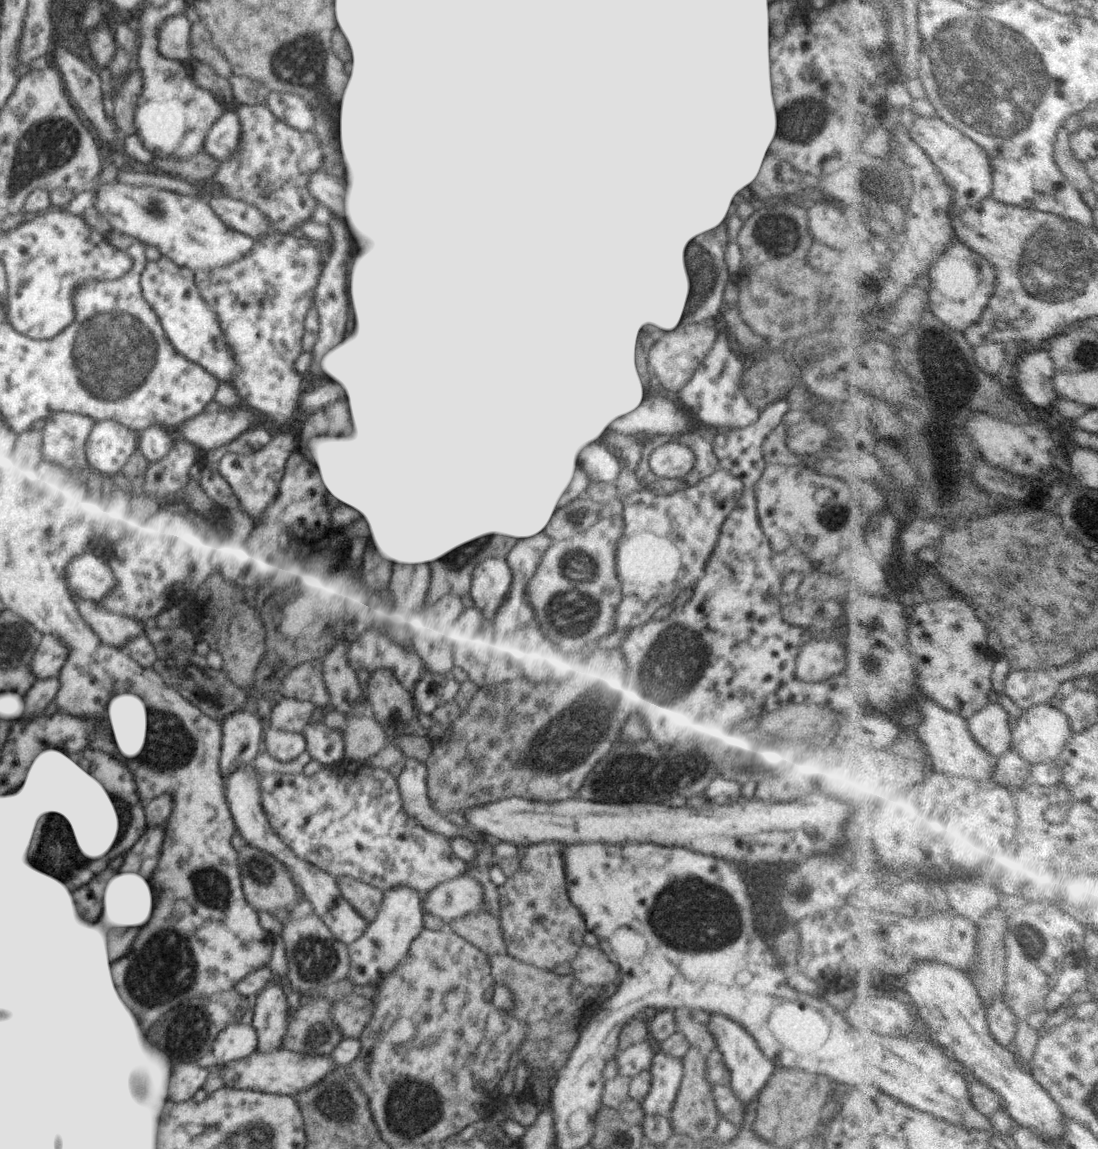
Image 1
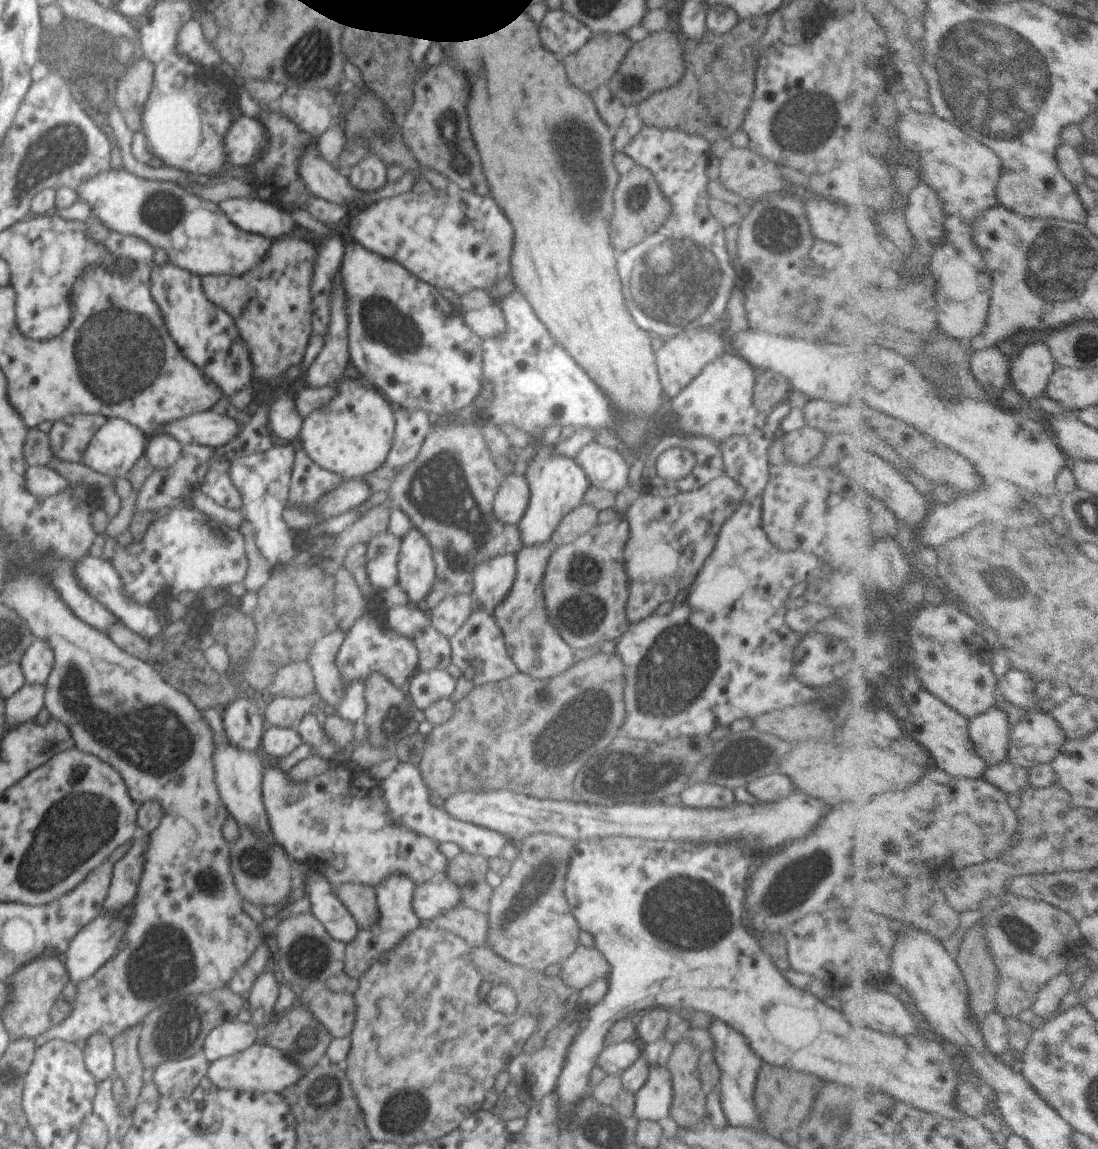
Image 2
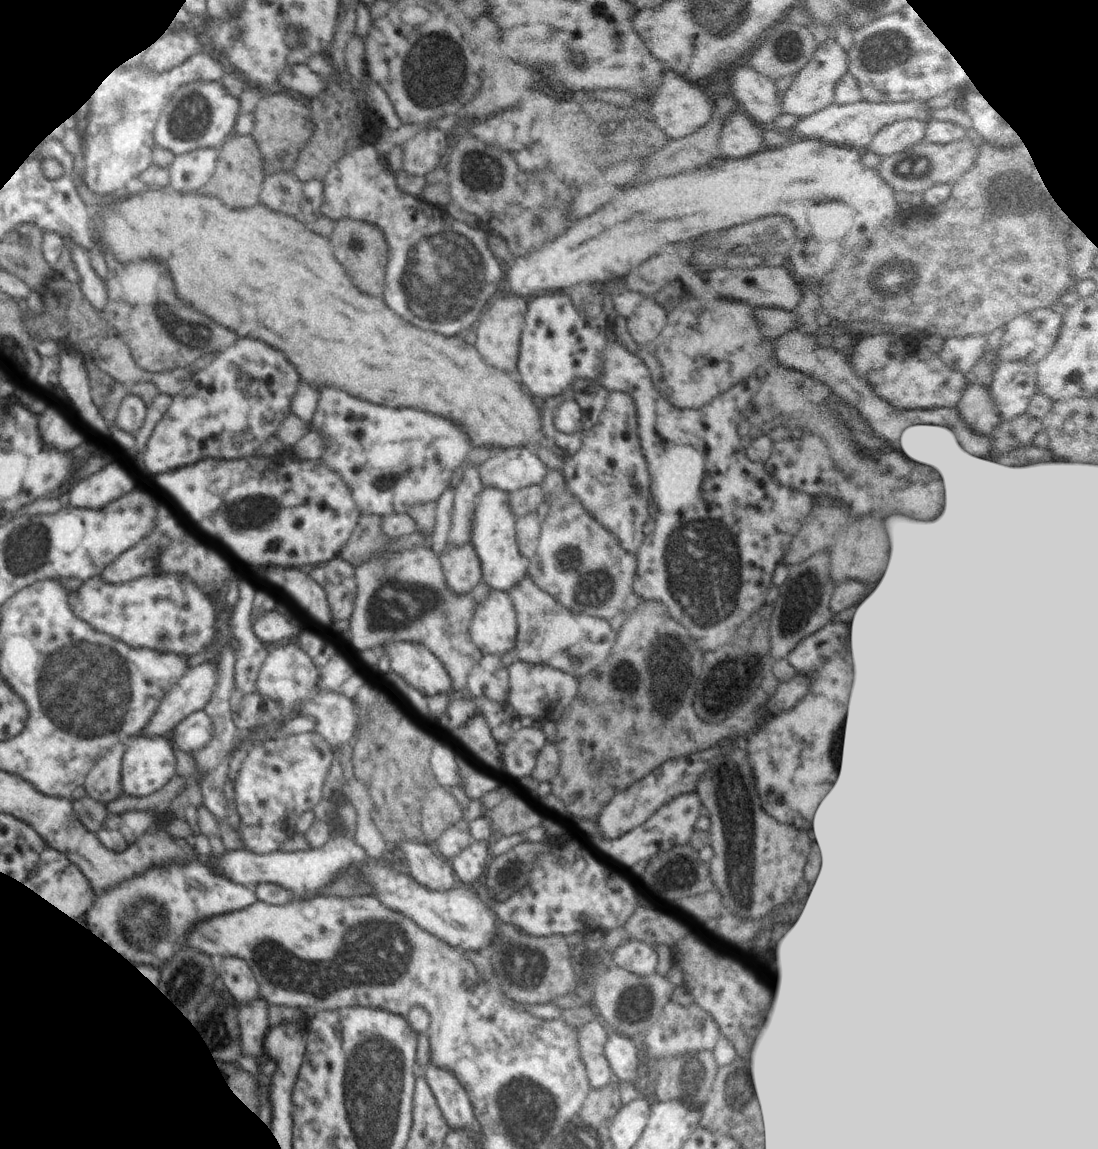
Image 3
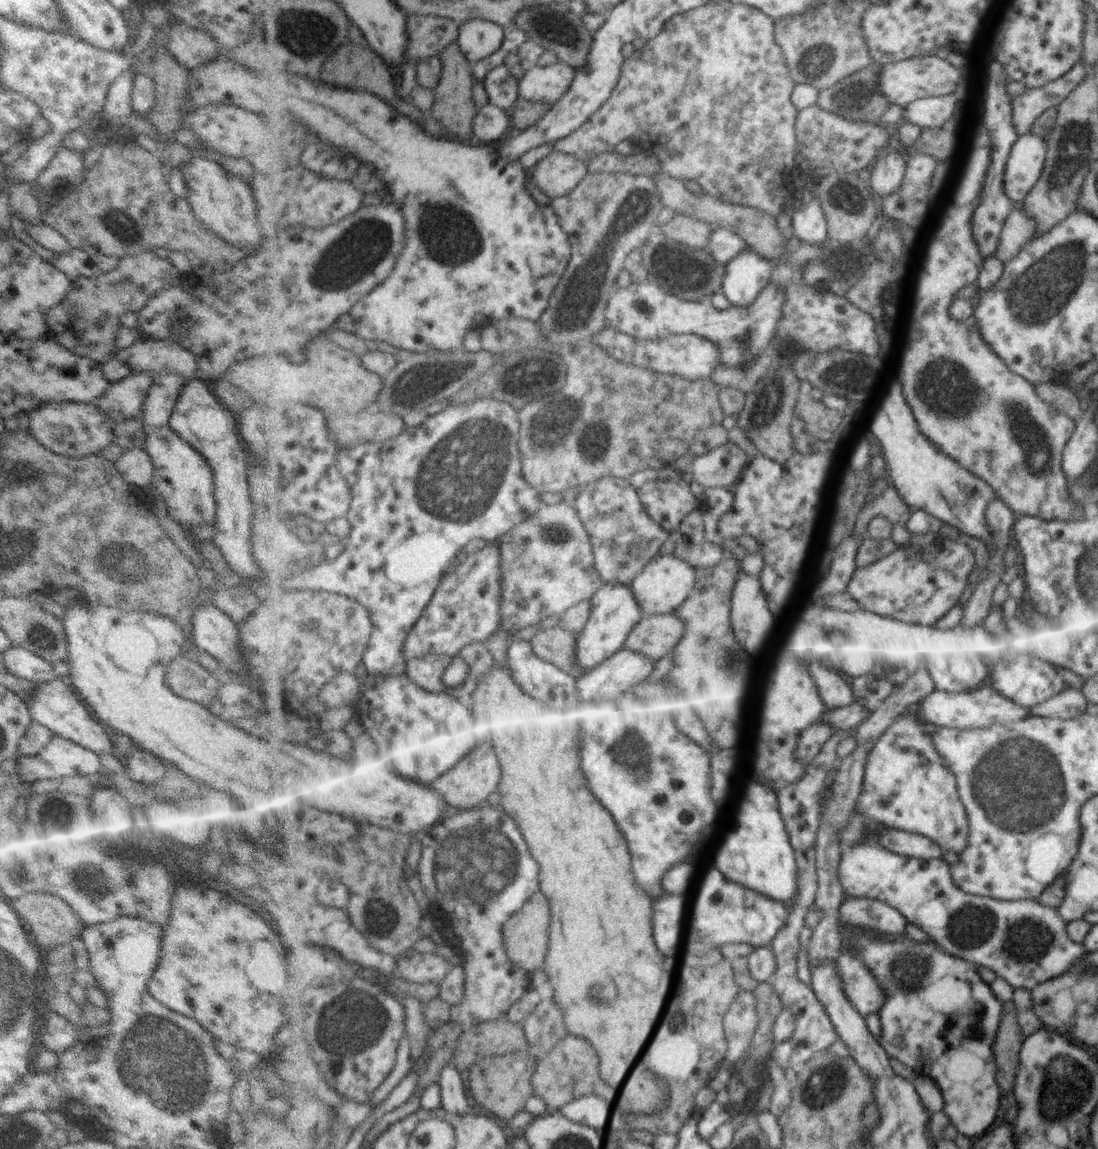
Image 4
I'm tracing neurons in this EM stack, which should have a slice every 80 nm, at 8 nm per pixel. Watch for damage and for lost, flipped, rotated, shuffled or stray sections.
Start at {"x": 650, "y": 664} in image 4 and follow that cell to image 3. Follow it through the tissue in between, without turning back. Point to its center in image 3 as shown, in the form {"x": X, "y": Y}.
{"x": 469, "y": 488}

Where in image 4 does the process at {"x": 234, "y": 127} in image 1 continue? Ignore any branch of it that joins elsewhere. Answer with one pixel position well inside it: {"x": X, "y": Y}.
{"x": 862, "y": 988}

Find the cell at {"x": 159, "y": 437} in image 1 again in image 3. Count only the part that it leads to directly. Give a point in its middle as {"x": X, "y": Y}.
{"x": 191, "y": 734}

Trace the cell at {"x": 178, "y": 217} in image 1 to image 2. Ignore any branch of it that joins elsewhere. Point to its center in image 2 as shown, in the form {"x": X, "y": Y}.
{"x": 196, "y": 234}

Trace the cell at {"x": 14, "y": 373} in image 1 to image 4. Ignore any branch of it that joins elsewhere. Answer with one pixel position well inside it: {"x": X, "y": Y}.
{"x": 1022, "y": 780}

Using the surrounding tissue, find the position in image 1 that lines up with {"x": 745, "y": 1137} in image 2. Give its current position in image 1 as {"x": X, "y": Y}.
{"x": 750, "y": 1139}

